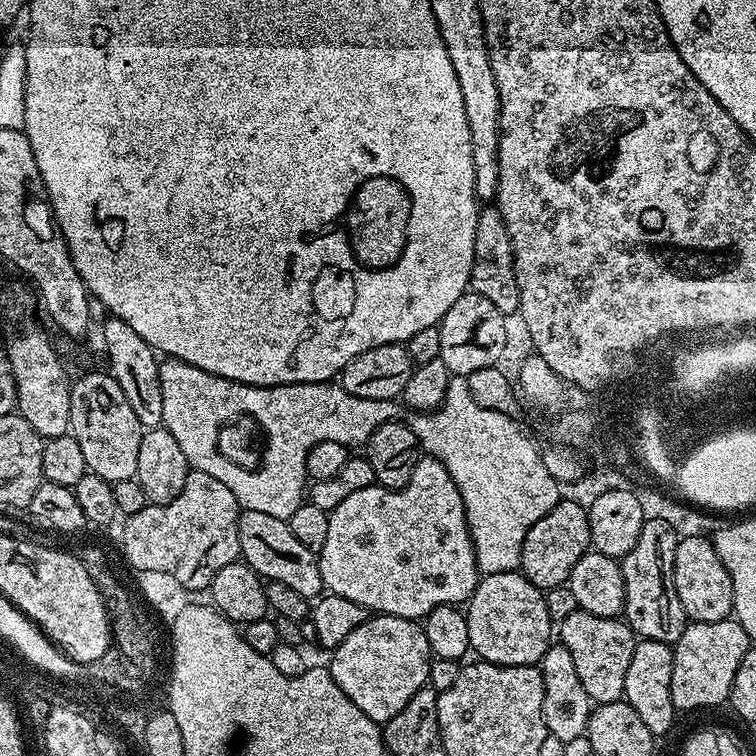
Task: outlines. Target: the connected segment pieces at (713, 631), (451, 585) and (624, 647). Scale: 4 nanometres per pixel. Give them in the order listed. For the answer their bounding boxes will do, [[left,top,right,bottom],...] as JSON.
[[670,618,750,713],[318,455,482,622],[558,611,638,705]]

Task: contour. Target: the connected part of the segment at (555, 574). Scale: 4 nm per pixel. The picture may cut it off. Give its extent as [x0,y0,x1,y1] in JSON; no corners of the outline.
[519,499,592,590]

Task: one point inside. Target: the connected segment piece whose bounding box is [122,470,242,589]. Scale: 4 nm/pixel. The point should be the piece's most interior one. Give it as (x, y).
(202, 523)

